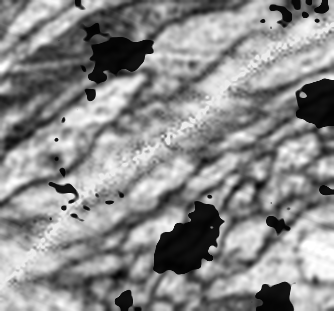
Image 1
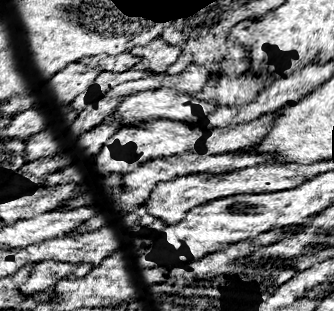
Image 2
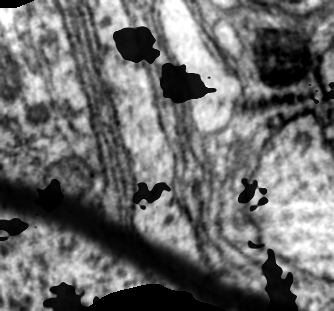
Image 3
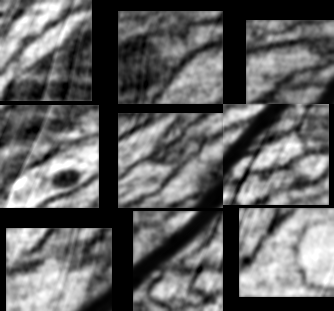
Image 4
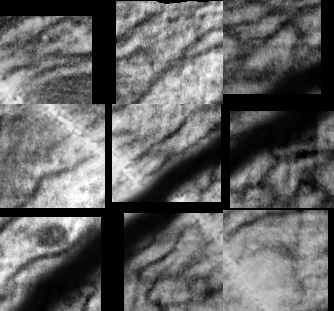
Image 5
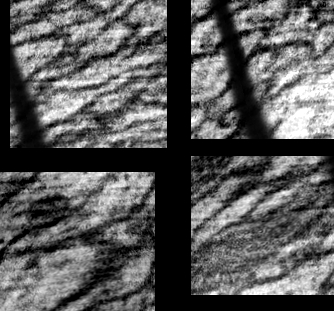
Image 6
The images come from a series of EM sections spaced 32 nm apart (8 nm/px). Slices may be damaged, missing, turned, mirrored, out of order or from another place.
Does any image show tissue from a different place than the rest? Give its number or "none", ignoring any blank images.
3

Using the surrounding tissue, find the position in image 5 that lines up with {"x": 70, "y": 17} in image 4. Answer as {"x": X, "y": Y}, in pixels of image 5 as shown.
{"x": 36, "y": 64}

